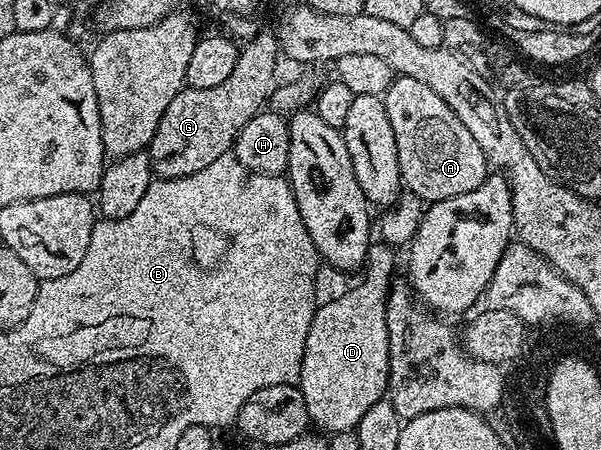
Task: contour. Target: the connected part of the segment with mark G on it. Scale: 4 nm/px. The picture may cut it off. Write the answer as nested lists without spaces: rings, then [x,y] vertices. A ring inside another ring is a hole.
[[[272,29],[263,30],[240,47],[236,67],[224,83],[212,88],[186,86],[173,96],[147,149],[152,173],[158,179],[193,175],[230,153],[247,122],[270,101],[277,87],[274,76],[278,58],[281,58],[278,35]]]

